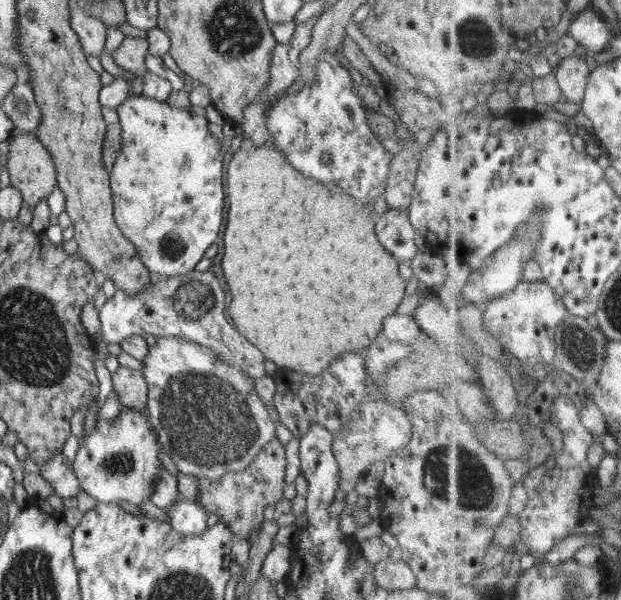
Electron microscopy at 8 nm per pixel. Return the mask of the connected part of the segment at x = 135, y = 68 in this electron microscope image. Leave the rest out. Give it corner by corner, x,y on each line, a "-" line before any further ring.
127,36
118,49
112,52
113,60
118,67
122,67
128,73
142,75
147,70
145,59
149,53
147,39

